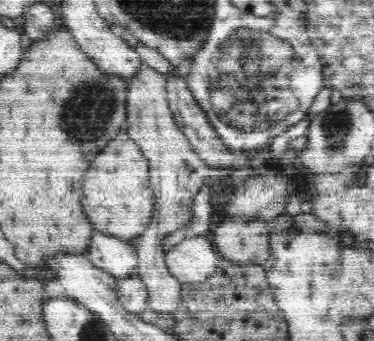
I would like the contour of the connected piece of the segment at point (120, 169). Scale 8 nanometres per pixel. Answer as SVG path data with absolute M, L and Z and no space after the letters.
M118 132L118 136L92 160L84 176L82 204L95 231L134 241L149 227L154 214L154 190L148 166L149 160L126 132Z

